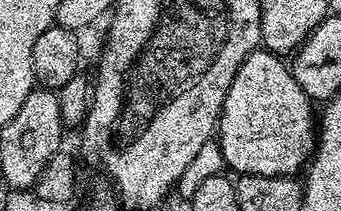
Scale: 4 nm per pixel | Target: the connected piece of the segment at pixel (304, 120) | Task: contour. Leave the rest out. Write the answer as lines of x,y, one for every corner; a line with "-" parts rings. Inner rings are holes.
252,52
240,64
240,68
236,72
236,76
232,80
232,84
228,88
228,92
224,96
224,104
222,110
218,114
218,125
216,127
216,142
218,138
218,146
222,149
222,158
235,170
235,175
241,176
244,174
255,174
256,176
264,176
265,178
285,178
287,176
297,175
297,170
301,171
303,167
311,160
311,155
315,151
316,145
316,110
312,107
312,100
306,94
304,88
300,88
300,84
296,84
291,67
286,66
281,57
273,52

